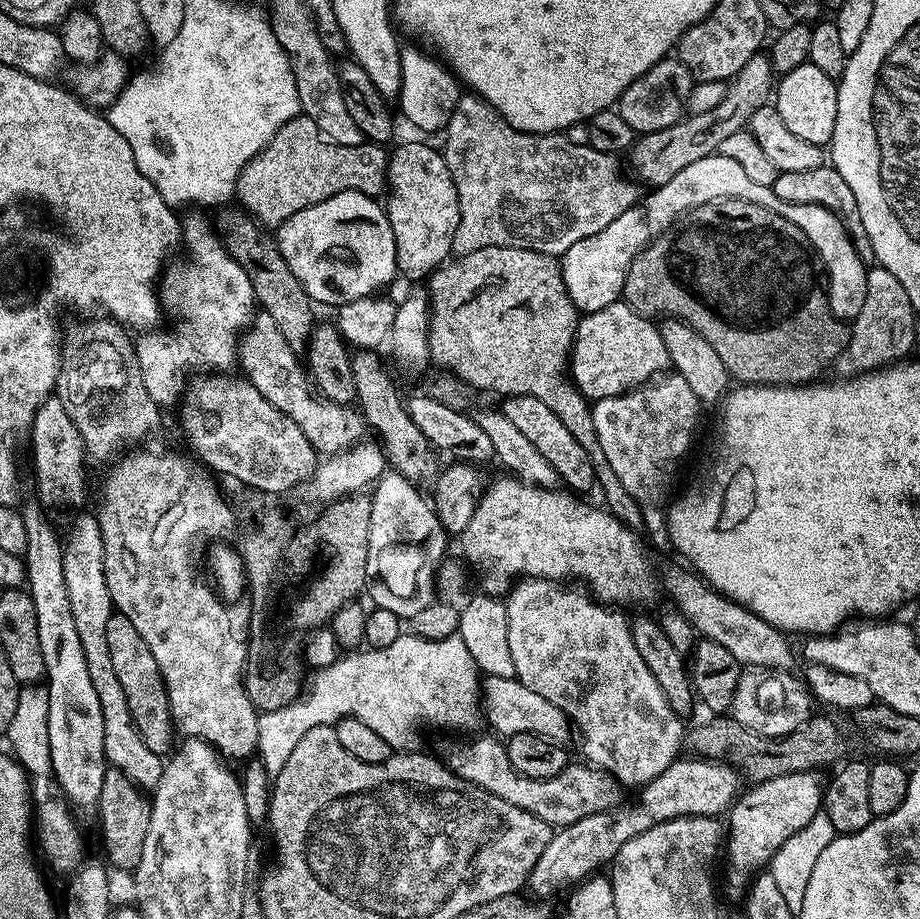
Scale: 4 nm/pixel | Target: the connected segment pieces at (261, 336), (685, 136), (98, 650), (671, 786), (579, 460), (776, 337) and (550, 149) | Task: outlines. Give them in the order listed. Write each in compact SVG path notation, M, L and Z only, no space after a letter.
M257 311L243 333L238 344L238 362L244 366L243 375L257 388L258 393L306 434L317 453L325 457L333 456L365 439L366 421L363 415L355 407L327 400L316 391L301 357L290 348L274 318L270 318L267 312Z
M760 54L755 60L746 62L746 66L742 66L739 74L732 77L727 88L728 93L713 108L708 108L697 116L689 115L679 124L666 130L641 135L632 145L630 149L632 164L649 180L649 185L659 186L670 182L670 178L674 178L678 170L686 170L690 162L698 162L698 158L713 155L722 146L725 138L730 138L730 134L743 132L749 127L752 115L769 103L774 92L771 59L767 55Z
M81 511L72 529L68 532L68 540L63 541L64 557L62 558L62 574L66 574L66 594L70 598L70 610L74 614L74 626L78 629L78 639L82 641L82 654L86 654L86 666L90 666L90 679L94 681L94 690L98 690L98 702L102 702L102 722L104 723L104 758L111 767L122 770L126 778L130 778L141 790L155 790L162 778L165 761L154 750L146 747L146 742L138 734L136 724L130 714L130 706L126 702L126 694L122 694L122 682L118 682L118 674L114 674L114 662L110 662L110 646L106 646L106 626L114 614L110 590L106 586L106 570L104 569L104 547L102 546L102 530L99 519L88 512Z
M678 758L670 766L666 766L666 770L662 770L662 774L658 774L651 784L643 785L639 789L640 800L634 801L633 804L621 803L606 812L590 814L590 818L578 818L578 822L553 831L546 850L542 850L542 858L538 858L534 870L530 870L526 885L527 891L530 890L536 895L533 897L548 898L544 896L552 896L555 892L562 891L563 888L568 890L579 885L589 876L599 873L603 869L600 868L603 864L604 867L611 865L612 859L618 854L618 850L622 850L622 846L626 846L626 842L630 842L630 838L638 838L638 834L650 830L656 824L661 824L667 820L676 820L679 816L723 817L741 795L742 777L740 773L731 764L724 763L723 760L713 760L711 758L684 759Z
M509 396L503 401L503 404L504 416L510 418L510 422L514 422L514 427L538 449L538 454L542 454L542 458L546 458L546 462L550 462L550 466L554 466L557 477L563 483L565 480L573 488L569 488L573 493L584 494L580 492L588 492L591 488L593 490L596 476L594 467L590 464L590 458L578 444L578 439L574 438L574 434L570 434L570 430L566 430L566 426L562 426L558 414L554 414L554 410L550 410L550 406L546 406L546 402L533 396Z
M717 200L715 204L703 204L697 208L691 208L667 232L657 236L643 252L638 253L635 262L626 274L622 300L623 303L629 304L635 312L643 316L649 318L660 316L659 318L671 318L689 324L694 331L702 334L702 338L706 338L706 342L710 342L710 346L714 346L714 354L718 354L718 358L722 358L722 362L727 366L729 373L735 379L737 376L740 379L737 381L741 385L804 386L815 381L819 377L816 375L823 368L828 368L831 364L833 367L839 361L840 355L848 347L850 337L849 325L845 321L836 319L832 312L832 307L828 301L829 289L826 287L822 276L822 281L820 281L820 276L816 273L816 264L818 268L814 249L809 244L804 231L794 222L787 220L780 212L763 208L754 202L746 202L745 200Z
M477 94L461 95L452 117L449 118L446 134L448 134L448 137L444 140L442 155L446 166L450 170L450 178L456 187L458 206L460 207L460 221L458 222L458 230L454 230L454 242L452 243L452 250L456 256L474 254L474 250L486 250L490 246L506 246L507 248L525 248L535 252L544 252L548 256L560 258L563 257L566 250L570 250L570 246L574 246L574 242L582 242L582 238L590 238L594 234L606 230L606 226L610 226L610 222L614 222L622 214L626 214L626 210L635 206L637 200L641 199L642 196L642 192L639 192L620 173L620 164L616 161L619 159L613 153L594 150L591 144L587 142L579 144L578 141L571 140L568 137L571 135L568 134L518 130L514 126L510 126L506 122L506 118L502 118L502 114L498 114L498 110L494 110L494 106L490 106L483 97Z

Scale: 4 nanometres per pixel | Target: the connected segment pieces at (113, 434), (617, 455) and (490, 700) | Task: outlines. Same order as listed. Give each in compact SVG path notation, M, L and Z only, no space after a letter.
M88 318L85 324L76 324L72 328L72 333L67 333L66 339L62 344L62 355L60 358L60 377L56 379L55 395L59 396L62 406L66 406L66 414L70 414L70 422L74 422L74 426L78 426L78 434L82 434L82 442L86 449L87 455L92 456L96 460L108 460L111 456L119 457L121 454L127 453L129 450L135 449L143 442L147 436L152 436L160 428L160 412L161 405L154 402L154 398L150 398L150 393L146 390L146 386L142 382L142 370L138 370L138 354L136 346L129 329L124 325L111 318L100 318L104 320L92 320L96 318Z
M675 374L661 375L655 382L634 388L630 392L595 401L591 405L591 410L599 445L603 447L607 461L610 462L614 473L618 474L622 486L636 501L645 505L659 505L662 500L667 501L668 491L671 490L672 483L680 472L680 463L687 458L688 451L692 448L692 439L695 438L696 427L700 424L702 405L694 390L690 390L686 378Z
M489 676L483 681L482 716L486 724L493 728L489 729L504 738L514 734L538 734L550 742L565 746L571 745L571 740L572 743L574 740L574 728L565 712L558 710L558 706L554 706L554 702L546 702L546 698L542 698L542 694L534 694L534 690L530 690L530 686L522 686L522 682L513 677Z

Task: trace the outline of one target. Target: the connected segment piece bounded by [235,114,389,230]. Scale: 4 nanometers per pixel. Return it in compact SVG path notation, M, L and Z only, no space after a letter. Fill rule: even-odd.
M301 114L280 127L278 134L274 134L268 145L240 171L235 199L240 200L239 207L255 217L264 228L275 230L290 218L290 214L298 214L298 210L306 210L306 206L314 206L339 192L361 192L376 198L385 191L388 183L389 153L384 151L381 145L371 142L358 146L334 144L323 136L310 117Z

